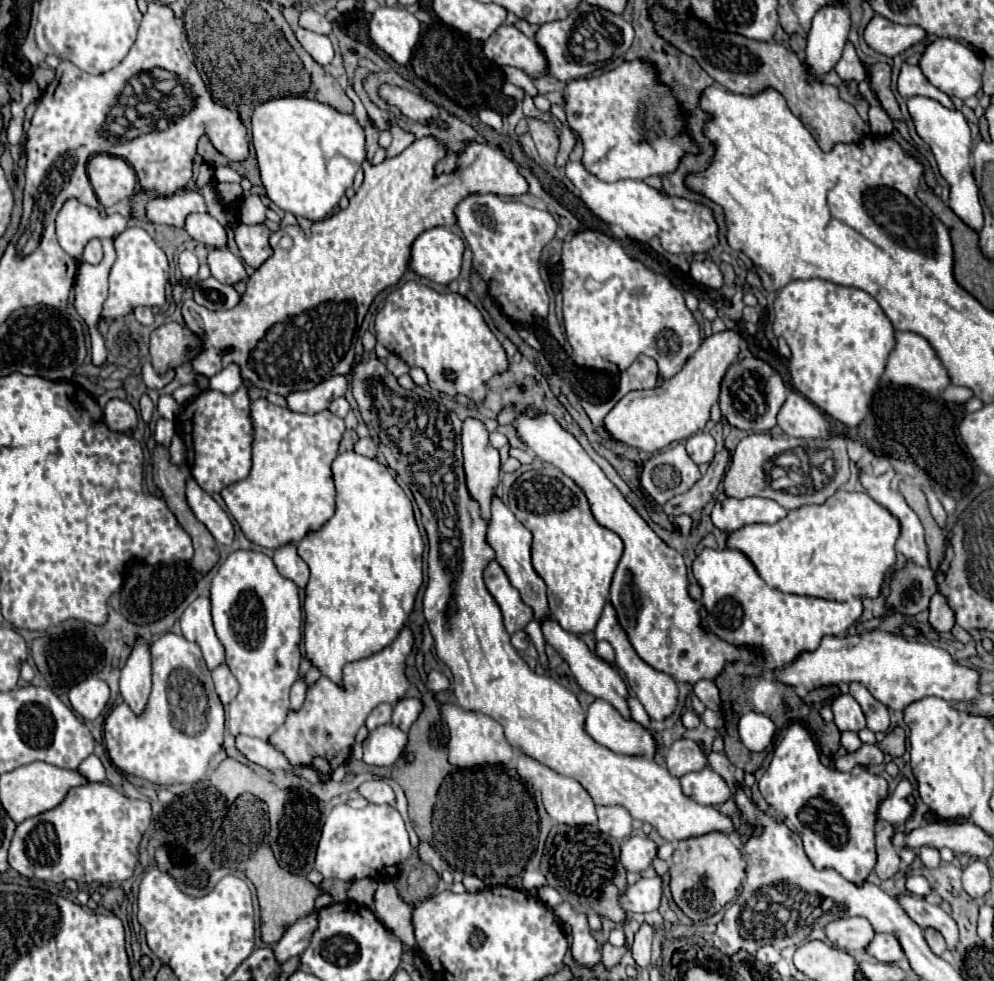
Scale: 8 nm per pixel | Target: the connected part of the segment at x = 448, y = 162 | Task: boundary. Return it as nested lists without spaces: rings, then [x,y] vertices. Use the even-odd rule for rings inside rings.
[[[448,150],[448,152],[446,152],[446,156],[444,156],[444,158],[440,158],[440,160],[436,162],[436,176],[440,176],[440,174],[452,174],[452,172],[456,172],[458,164],[460,164],[460,158],[458,158],[458,154]]]

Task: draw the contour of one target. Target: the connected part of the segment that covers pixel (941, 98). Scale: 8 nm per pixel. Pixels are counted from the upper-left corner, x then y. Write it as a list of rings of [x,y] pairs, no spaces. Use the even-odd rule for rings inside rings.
[[[902,64],[900,68],[900,76],[898,76],[898,84],[896,84],[900,96],[908,98],[908,96],[928,96],[928,98],[934,98],[938,100],[940,104],[948,106],[948,108],[954,108],[954,104],[950,102],[950,98],[940,92],[938,88],[934,88],[926,76],[922,74],[922,70],[918,66],[910,66],[910,64]]]

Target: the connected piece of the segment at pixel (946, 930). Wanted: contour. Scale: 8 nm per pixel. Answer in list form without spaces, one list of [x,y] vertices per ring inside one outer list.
[[[904,894],[896,898],[898,904],[902,906],[902,910],[922,928],[934,928],[936,932],[940,932],[946,938],[948,950],[954,950],[956,942],[958,942],[958,928],[954,924],[954,920],[936,904],[926,902],[920,896],[912,896],[912,894]]]

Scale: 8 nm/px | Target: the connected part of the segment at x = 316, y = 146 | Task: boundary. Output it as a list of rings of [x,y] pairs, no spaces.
[[[286,96],[256,106],[251,124],[266,196],[280,210],[312,222],[330,216],[366,158],[364,130],[356,118],[316,100]]]

